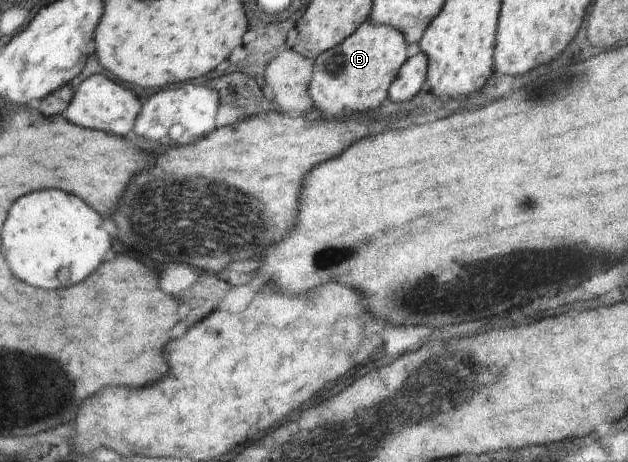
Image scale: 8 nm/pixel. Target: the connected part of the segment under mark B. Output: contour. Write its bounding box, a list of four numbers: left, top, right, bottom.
[308,20,408,119]

